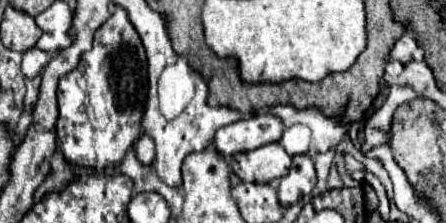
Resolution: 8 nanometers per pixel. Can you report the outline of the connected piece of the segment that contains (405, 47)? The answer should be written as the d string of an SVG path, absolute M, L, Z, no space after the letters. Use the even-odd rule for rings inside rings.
M404 32L404 36L394 44L394 48L390 50L390 58L402 62L402 64L408 64L412 60L412 54L414 50L418 48L414 36L410 32Z

